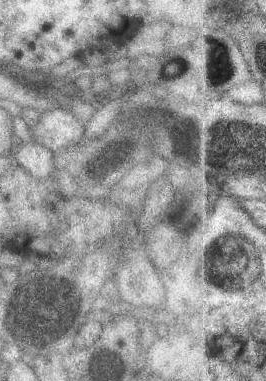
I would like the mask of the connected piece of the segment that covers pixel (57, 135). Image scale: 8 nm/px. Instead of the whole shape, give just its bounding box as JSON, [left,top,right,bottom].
[31,107,85,152]

